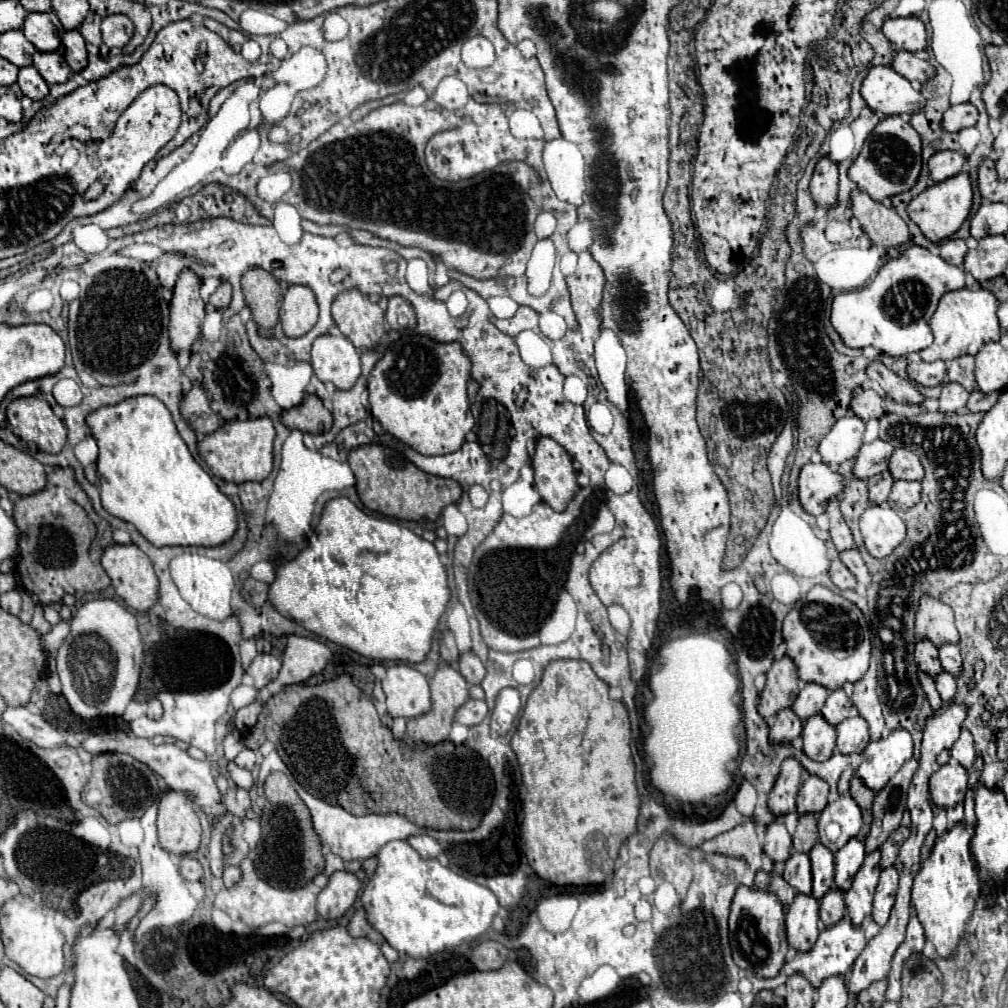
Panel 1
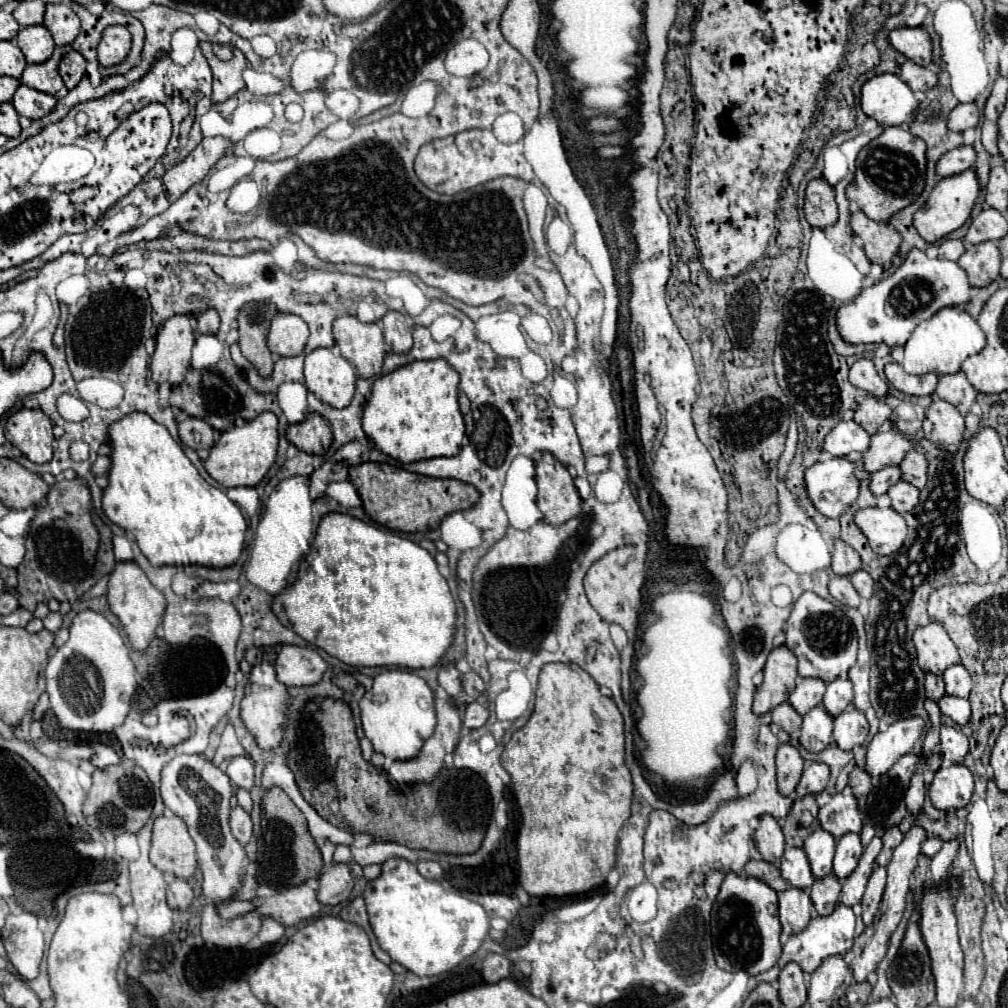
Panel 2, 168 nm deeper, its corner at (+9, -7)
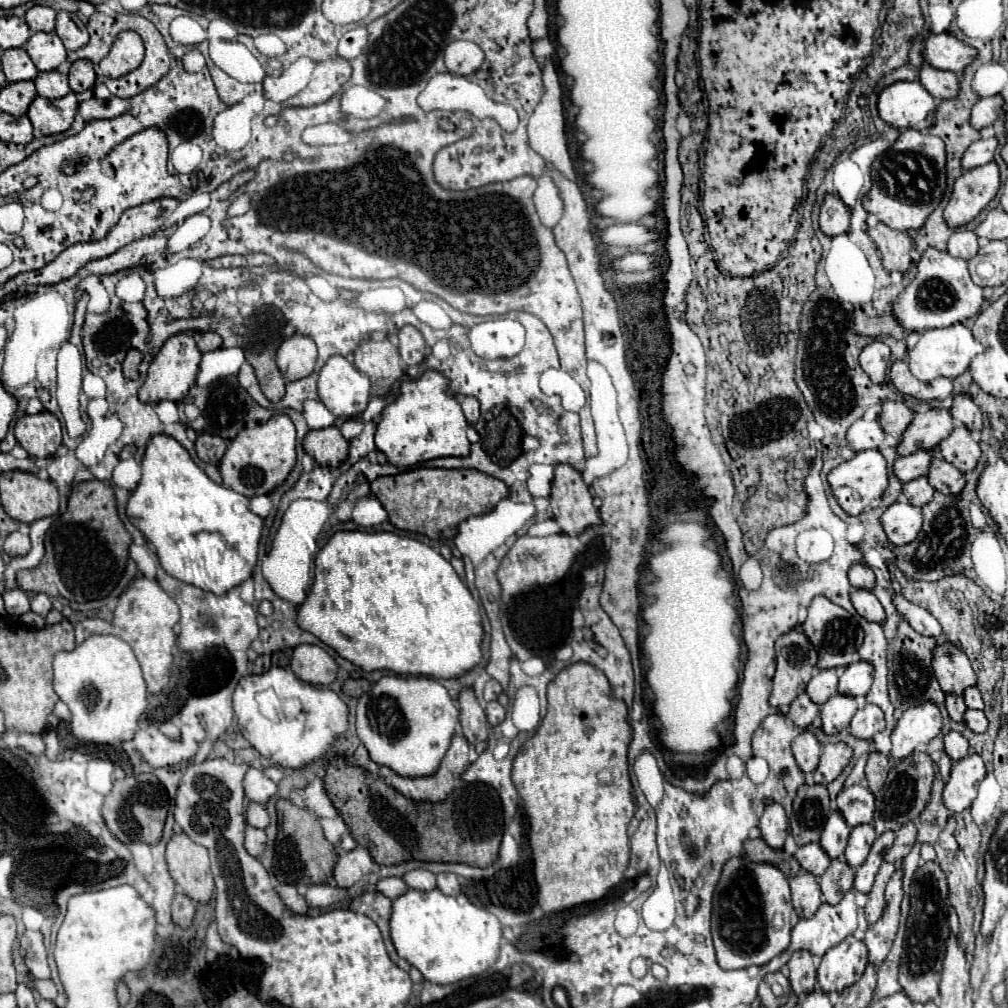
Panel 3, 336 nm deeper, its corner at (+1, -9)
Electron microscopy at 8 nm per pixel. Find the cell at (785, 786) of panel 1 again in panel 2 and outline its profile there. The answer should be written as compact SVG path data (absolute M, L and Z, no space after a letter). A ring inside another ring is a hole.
M781 744L777 750L777 782L781 794L791 794L803 774L805 758L791 744Z

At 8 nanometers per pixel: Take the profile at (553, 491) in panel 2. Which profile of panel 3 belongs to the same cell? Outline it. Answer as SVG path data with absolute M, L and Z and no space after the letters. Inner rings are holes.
M557 464L551 482L551 512L565 534L575 536L587 526L601 524L599 510L591 500L581 474L567 464Z

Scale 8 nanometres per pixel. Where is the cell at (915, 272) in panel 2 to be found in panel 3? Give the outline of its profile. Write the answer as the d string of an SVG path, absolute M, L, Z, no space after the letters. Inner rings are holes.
M927 250L919 264L917 276L905 286L903 292L891 304L891 316L909 332L923 332L927 328L951 326L955 322L965 322L979 314L983 304L983 290L973 284L967 262L961 258L953 258L947 252Z

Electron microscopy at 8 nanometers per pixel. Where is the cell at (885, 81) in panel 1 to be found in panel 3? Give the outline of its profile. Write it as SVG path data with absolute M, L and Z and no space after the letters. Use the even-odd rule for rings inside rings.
M893 82L879 92L877 110L879 116L893 128L915 128L927 130L929 114L933 122L937 102L935 98L917 82Z

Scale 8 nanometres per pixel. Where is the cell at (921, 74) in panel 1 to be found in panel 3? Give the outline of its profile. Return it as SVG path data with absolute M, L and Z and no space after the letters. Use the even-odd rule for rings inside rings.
M923 64L923 66L921 66L921 70L919 70L919 82L921 82L921 86L923 86L935 100L955 98L957 90L959 90L957 74L937 70L937 68L929 66L929 64Z

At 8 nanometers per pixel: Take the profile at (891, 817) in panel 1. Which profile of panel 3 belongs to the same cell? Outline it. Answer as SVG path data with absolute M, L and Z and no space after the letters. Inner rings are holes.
M915 752L911 754L911 758L905 758L903 762L895 764L885 780L885 786L881 790L881 802L877 804L875 810L875 818L873 818L873 828L879 834L883 834L885 830L899 830L905 822L915 820L921 810L927 806L929 802L929 794L931 794L931 784L933 784L933 760L927 752Z

